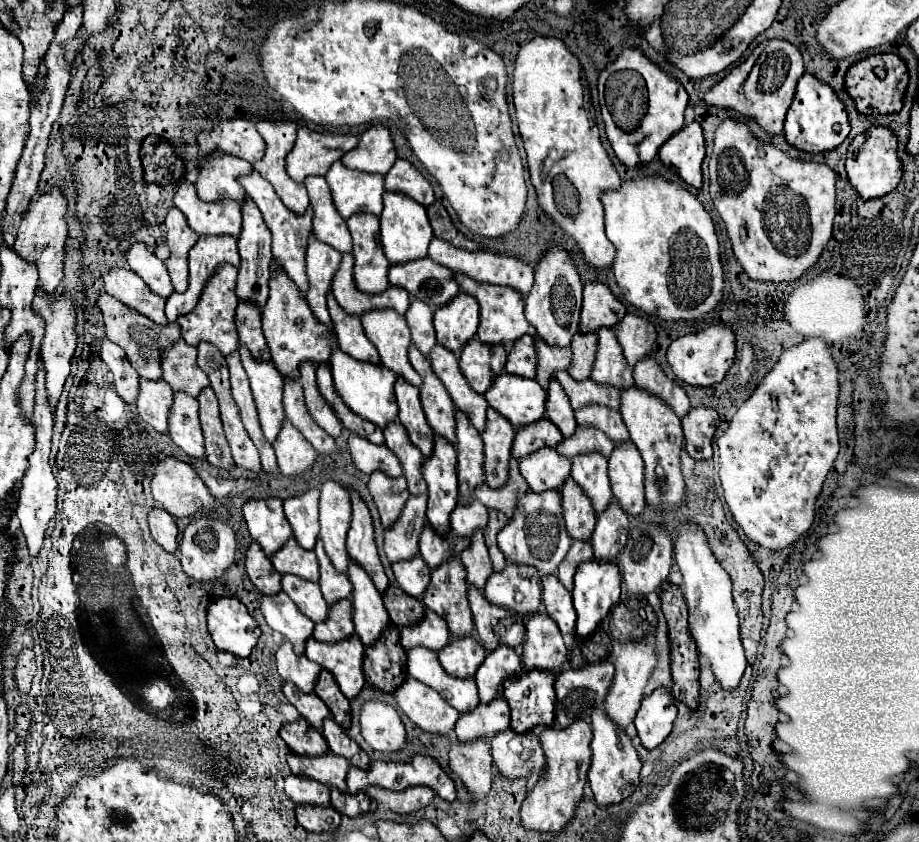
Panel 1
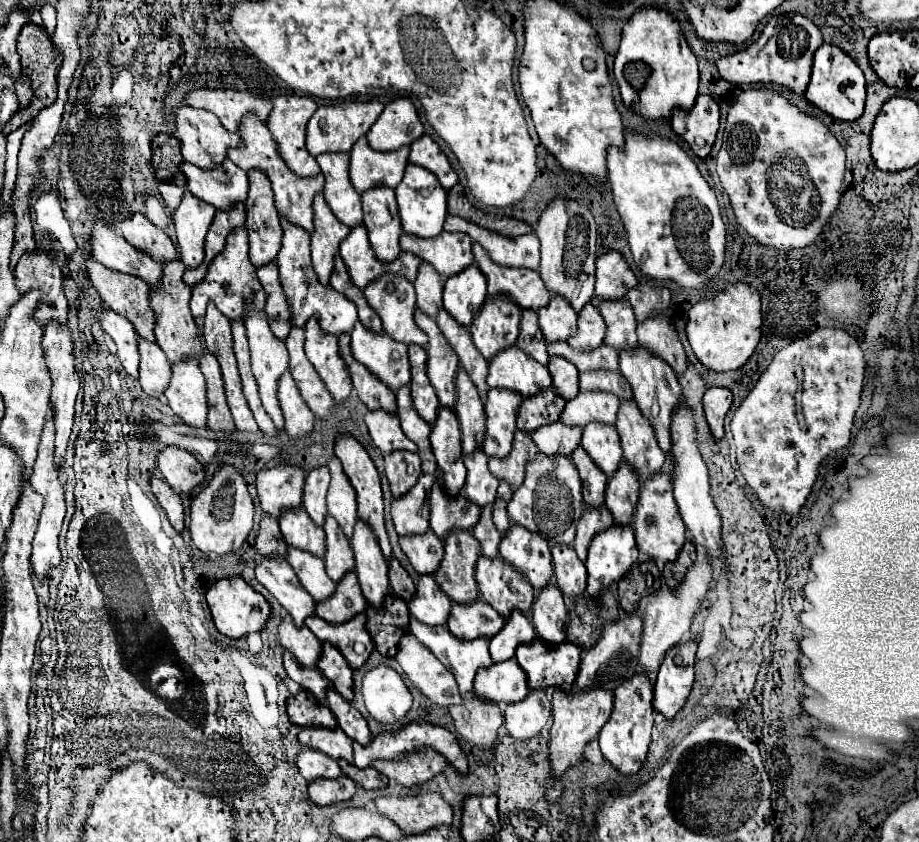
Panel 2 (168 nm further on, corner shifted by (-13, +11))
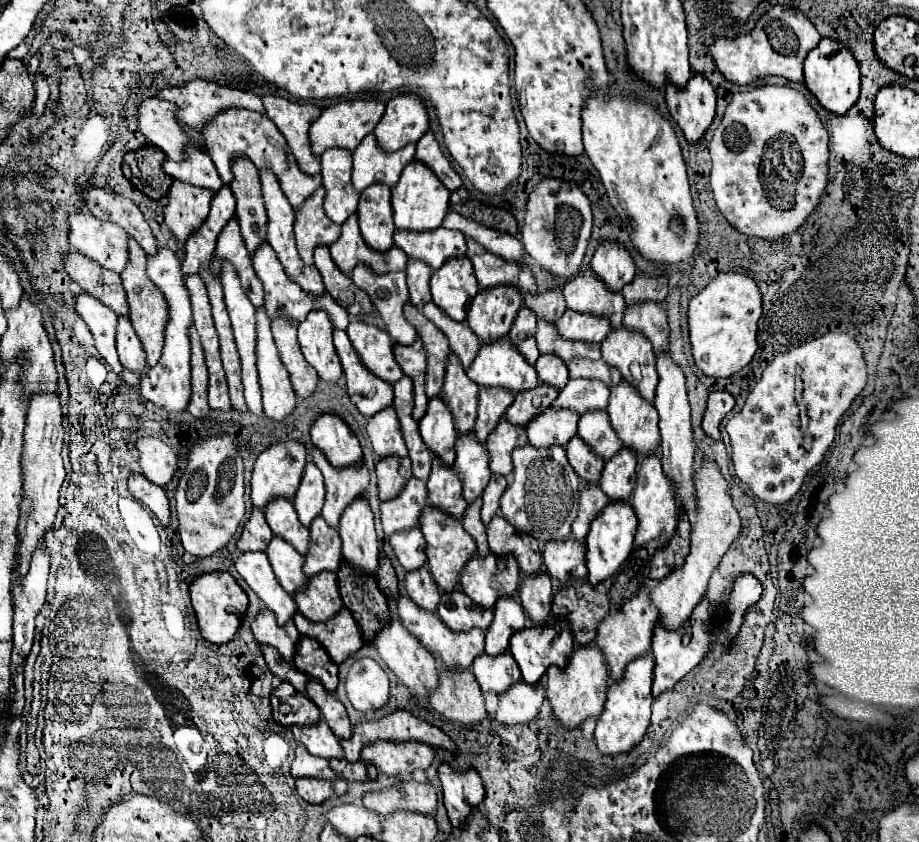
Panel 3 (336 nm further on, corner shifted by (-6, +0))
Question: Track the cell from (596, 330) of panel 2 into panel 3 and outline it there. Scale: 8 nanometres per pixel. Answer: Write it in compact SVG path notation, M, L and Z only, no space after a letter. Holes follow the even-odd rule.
M566 310L562 318L558 318L556 328L568 340L602 342L612 326L606 322L606 318L594 318L594 314L578 314L574 310Z

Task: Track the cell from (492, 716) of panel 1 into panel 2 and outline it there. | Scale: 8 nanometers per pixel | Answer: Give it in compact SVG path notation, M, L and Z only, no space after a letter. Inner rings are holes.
M515 659L493 663L489 669L477 671L475 677L475 695L487 703L517 703L525 699L529 693L527 689L527 675L521 671Z

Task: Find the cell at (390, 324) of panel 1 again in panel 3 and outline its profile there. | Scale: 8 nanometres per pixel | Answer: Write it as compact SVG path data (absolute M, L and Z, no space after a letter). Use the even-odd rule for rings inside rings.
M356 266L352 270L352 282L372 298L372 304L380 312L392 342L412 344L416 340L416 330L410 326L402 312L408 300L404 272L374 274L368 266Z

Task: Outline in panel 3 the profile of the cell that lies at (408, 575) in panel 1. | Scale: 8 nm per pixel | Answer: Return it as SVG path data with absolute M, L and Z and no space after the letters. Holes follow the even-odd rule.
M400 530L398 534L392 534L390 536L390 544L396 552L396 558L398 562L404 566L406 572L412 572L412 570L418 570L426 564L426 542L424 542L424 536L418 530Z

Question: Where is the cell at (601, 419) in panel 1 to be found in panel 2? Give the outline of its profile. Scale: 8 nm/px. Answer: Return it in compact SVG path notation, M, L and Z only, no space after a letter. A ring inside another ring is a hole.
M585 371L579 373L581 391L605 391L617 395L619 401L631 401L633 393L621 373L613 371Z

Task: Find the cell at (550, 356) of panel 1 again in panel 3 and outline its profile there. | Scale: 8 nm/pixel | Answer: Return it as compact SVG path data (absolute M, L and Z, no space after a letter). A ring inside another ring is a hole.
M560 288L534 294L534 298L524 298L524 306L532 308L536 316L546 322L556 322L562 316L562 310L566 310L566 302Z

